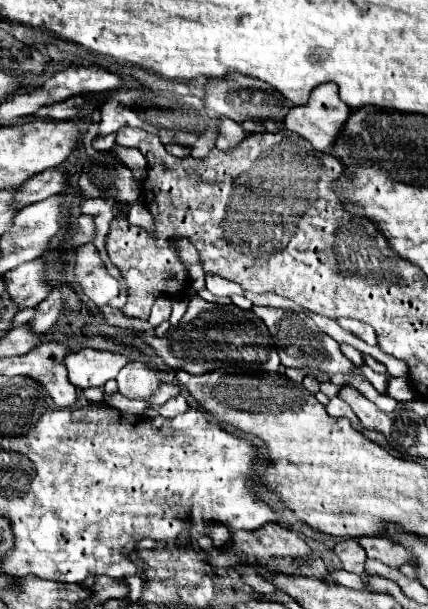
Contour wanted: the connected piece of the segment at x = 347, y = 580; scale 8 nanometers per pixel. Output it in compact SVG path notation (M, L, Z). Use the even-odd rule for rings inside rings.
M338 566L330 568L330 578L334 578L334 582L346 586L346 588L360 588L360 590L368 590L368 586L364 586L364 582L360 580L360 576L356 574L350 574Z

